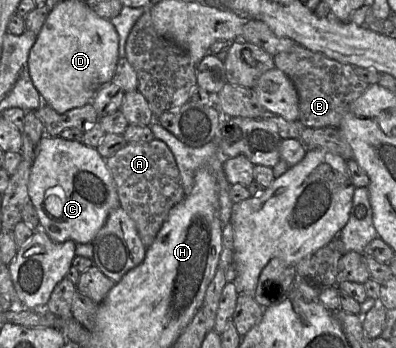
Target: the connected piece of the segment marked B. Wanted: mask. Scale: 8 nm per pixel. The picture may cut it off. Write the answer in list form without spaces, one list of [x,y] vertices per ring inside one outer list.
[[[295,44],[287,52],[276,54],[273,59],[275,67],[289,77],[297,90],[298,120],[306,128],[338,128],[350,104],[359,98],[369,86],[356,75],[353,66],[312,52],[299,44]]]

